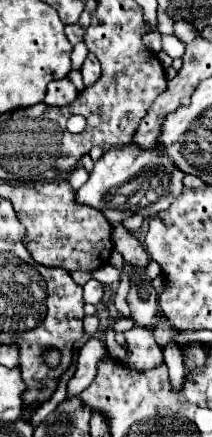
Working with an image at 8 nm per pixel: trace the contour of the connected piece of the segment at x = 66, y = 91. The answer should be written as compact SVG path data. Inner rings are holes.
M62 78L62 80L56 80L56 82L48 84L44 102L48 106L68 106L76 100L76 96L78 96L78 90L70 82L70 78Z

